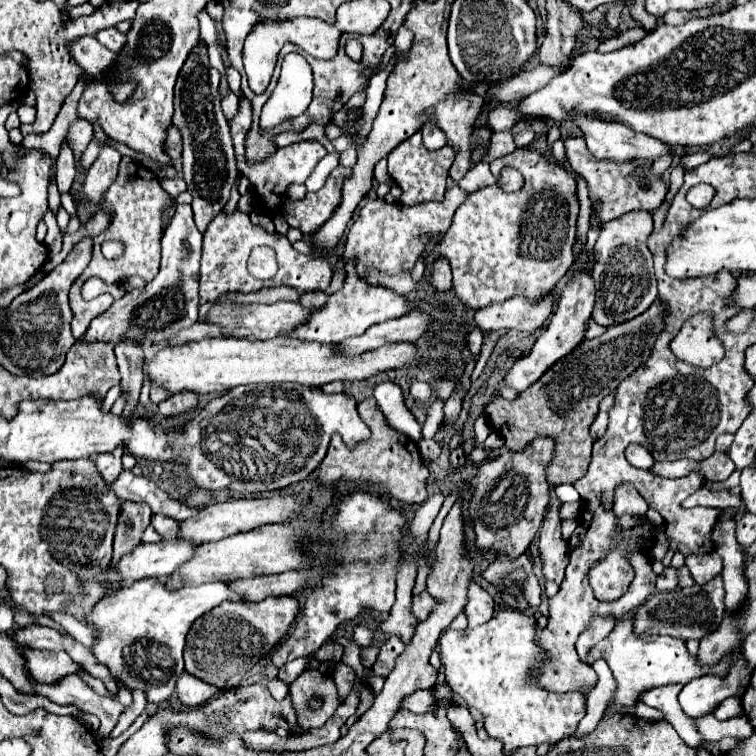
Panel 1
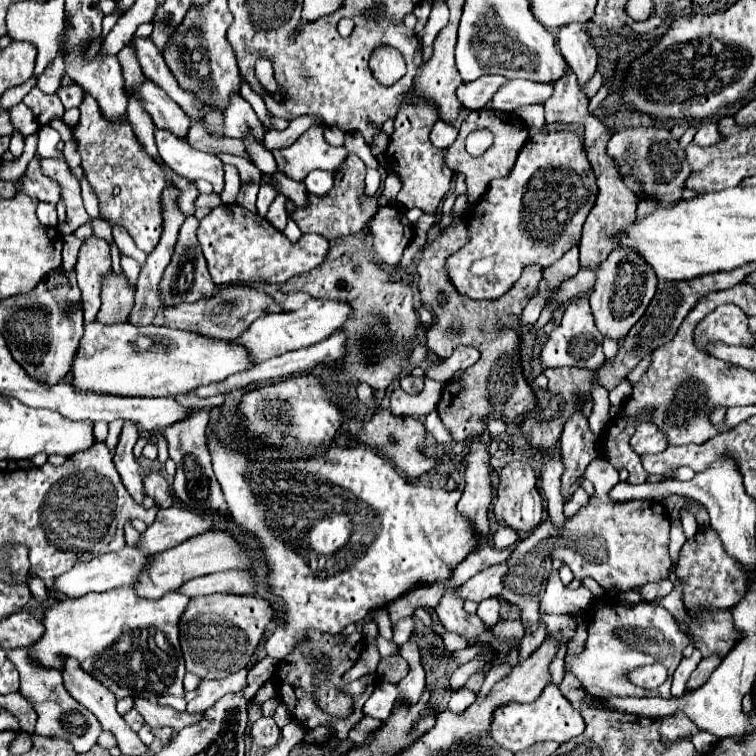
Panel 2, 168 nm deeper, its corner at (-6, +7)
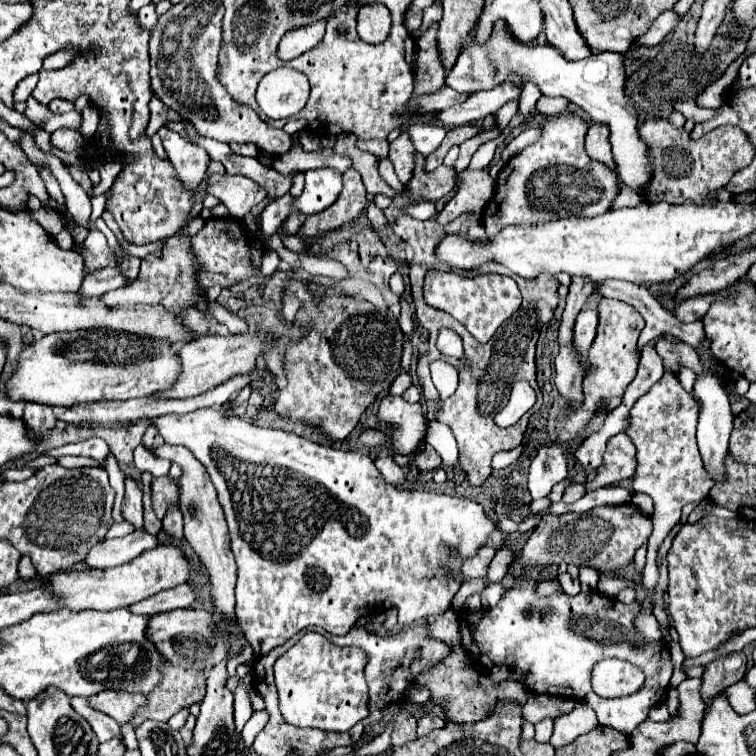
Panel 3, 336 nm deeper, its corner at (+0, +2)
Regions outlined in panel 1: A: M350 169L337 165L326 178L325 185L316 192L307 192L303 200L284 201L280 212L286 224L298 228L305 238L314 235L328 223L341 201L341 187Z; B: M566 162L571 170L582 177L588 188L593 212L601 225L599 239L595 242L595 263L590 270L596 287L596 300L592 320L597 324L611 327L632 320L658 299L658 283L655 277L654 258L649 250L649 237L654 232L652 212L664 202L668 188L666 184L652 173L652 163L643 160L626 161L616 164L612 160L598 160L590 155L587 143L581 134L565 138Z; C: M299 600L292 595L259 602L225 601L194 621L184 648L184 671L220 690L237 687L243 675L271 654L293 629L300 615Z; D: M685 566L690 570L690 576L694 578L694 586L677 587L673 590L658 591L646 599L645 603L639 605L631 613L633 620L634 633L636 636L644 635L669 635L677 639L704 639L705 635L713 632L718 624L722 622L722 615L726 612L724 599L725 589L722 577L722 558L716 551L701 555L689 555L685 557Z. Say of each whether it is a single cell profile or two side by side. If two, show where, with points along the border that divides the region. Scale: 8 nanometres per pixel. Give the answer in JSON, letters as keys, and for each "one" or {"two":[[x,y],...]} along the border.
{"A":"one","B":{"two":[[651,213],[641,209],[627,211],[601,225]]},"C":"one","D":{"two":[[721,573],[717,573],[703,584],[694,584]]}}

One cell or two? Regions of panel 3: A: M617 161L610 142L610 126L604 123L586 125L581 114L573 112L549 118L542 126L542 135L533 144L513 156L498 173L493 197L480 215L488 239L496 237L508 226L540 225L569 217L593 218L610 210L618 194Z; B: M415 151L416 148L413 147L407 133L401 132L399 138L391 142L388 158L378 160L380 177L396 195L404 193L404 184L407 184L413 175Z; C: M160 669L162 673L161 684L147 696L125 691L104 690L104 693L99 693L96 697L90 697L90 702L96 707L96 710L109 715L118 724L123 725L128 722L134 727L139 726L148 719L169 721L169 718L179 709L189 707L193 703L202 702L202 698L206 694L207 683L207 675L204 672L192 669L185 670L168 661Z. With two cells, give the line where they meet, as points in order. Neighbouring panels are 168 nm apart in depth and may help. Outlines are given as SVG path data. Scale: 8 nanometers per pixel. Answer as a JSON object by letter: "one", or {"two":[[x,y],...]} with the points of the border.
{"A":{"two":[[588,127],[584,134],[584,151],[590,159],[604,163],[614,172]]},"B":{"two":[[388,156],[394,172],[403,185]]},"C":{"two":[[146,696],[145,700],[147,703],[135,714],[131,723]]}}

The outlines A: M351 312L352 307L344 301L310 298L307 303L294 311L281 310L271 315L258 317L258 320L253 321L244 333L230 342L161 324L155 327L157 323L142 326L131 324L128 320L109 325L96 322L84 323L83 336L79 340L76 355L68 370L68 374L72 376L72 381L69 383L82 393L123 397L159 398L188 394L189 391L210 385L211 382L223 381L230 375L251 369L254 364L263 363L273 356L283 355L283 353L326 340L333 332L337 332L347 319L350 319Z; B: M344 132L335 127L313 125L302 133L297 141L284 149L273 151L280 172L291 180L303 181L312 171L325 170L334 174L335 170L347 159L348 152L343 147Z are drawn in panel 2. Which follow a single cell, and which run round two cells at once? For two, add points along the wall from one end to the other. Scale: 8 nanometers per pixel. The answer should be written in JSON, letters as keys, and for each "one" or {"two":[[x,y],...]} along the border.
{"A":{"two":[[230,342],[242,347],[248,354],[248,358],[254,363]]},"B":{"two":[[324,128],[323,136],[331,144],[342,144]]}}

